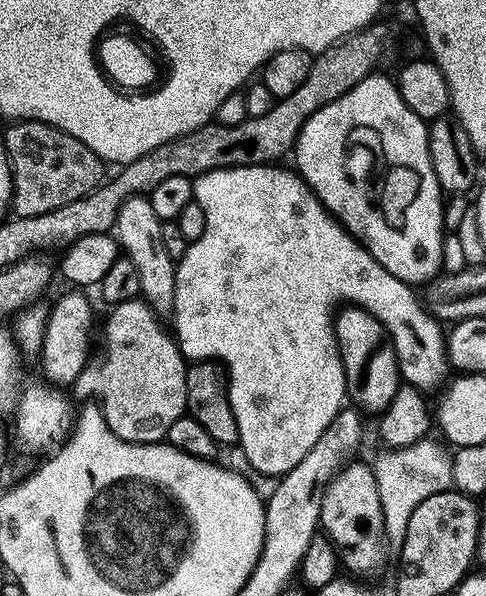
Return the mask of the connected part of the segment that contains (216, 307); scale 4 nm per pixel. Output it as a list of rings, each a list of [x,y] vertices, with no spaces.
[[[271,163],[240,165],[235,167],[222,167],[210,169],[200,176],[195,177],[192,185],[192,195],[195,203],[202,206],[206,214],[206,230],[202,238],[191,241],[187,245],[185,254],[176,266],[176,289],[174,290],[174,306],[172,312],[176,316],[176,330],[174,328],[174,339],[180,345],[180,352],[192,362],[219,361],[226,369],[226,387],[228,390],[228,401],[232,407],[232,413],[238,426],[238,448],[244,451],[244,456],[264,476],[281,478],[288,472],[294,470],[307,452],[321,438],[323,431],[331,424],[331,420],[339,414],[341,405],[336,404],[336,392],[328,388],[328,368],[339,369],[340,347],[336,345],[336,325],[334,317],[338,306],[348,305],[366,310],[371,316],[376,317],[400,360],[400,371],[405,381],[411,382],[415,388],[429,390],[434,384],[443,385],[449,379],[450,365],[445,348],[446,332],[441,321],[437,320],[427,307],[415,296],[413,285],[403,284],[394,274],[390,274],[377,260],[372,257],[368,249],[339,223],[335,216],[324,207],[324,203],[313,194],[308,183],[295,171],[287,172],[280,166]]]

